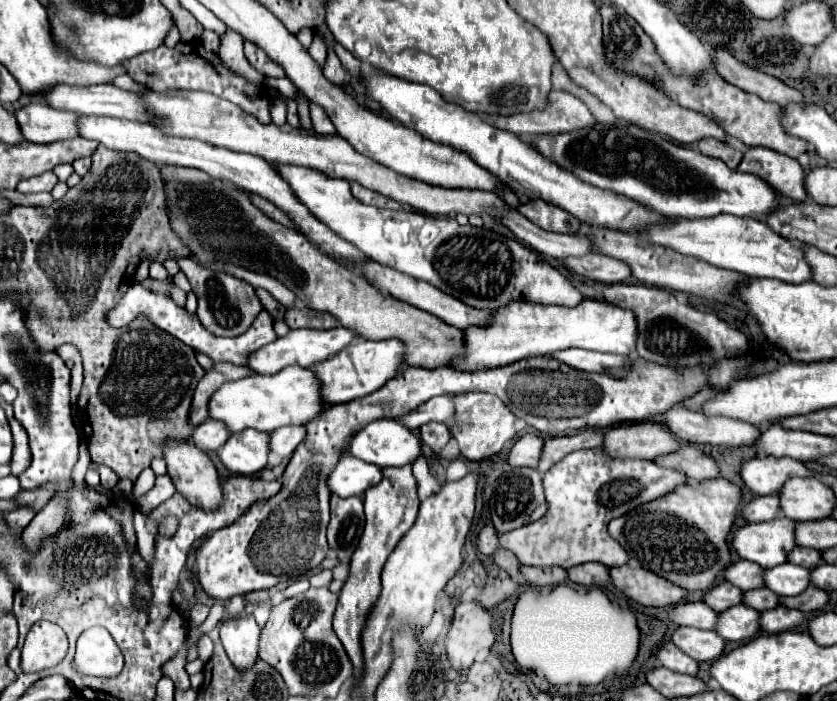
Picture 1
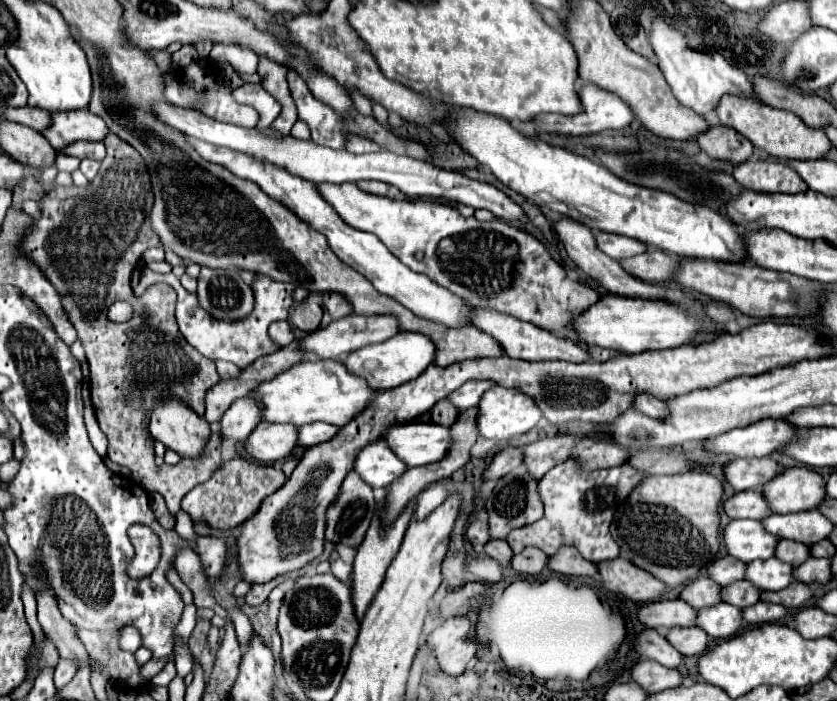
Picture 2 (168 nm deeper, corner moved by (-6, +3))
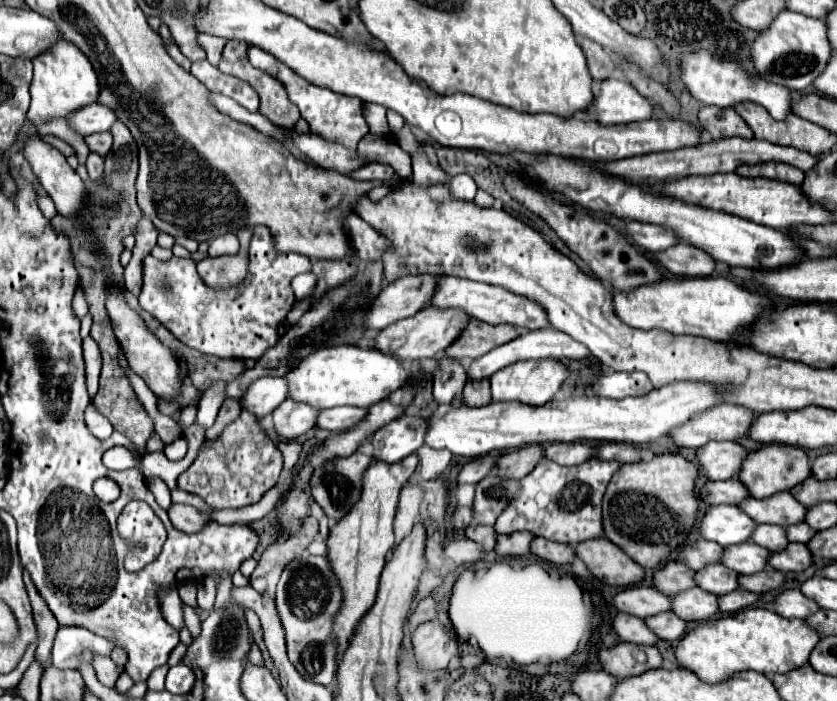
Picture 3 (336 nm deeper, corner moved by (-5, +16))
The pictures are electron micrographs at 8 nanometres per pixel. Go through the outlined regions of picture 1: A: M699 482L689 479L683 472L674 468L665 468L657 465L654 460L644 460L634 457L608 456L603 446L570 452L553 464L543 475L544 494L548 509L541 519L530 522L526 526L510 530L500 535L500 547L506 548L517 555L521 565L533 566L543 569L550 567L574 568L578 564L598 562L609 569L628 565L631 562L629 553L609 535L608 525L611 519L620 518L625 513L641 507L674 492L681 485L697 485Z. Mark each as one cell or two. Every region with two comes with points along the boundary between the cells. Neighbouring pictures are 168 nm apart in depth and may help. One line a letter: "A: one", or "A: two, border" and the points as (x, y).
A: one

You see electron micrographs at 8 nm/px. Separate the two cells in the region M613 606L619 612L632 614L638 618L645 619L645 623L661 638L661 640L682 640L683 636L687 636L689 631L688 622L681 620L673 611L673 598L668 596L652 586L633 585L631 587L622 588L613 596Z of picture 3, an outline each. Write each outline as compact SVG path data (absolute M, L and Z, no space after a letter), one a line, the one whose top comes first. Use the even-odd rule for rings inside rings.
M633 585L622 588L613 596L613 606L619 612L646 619L673 611L673 598L652 586Z
M674 611L649 616L645 623L661 640L679 641L683 636L687 636L689 631L688 622L681 620Z

